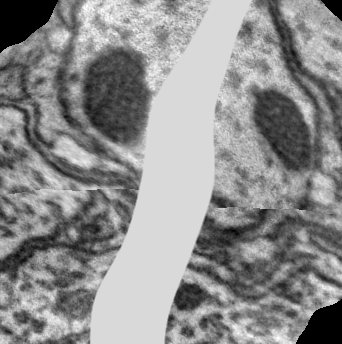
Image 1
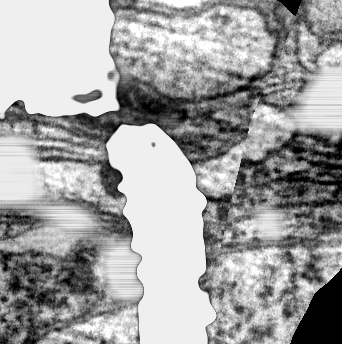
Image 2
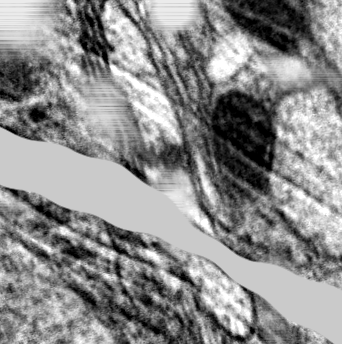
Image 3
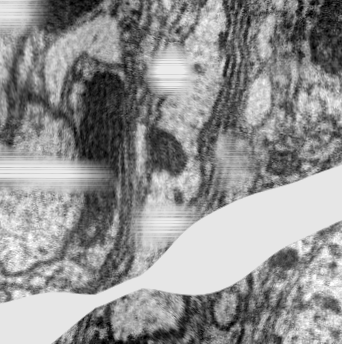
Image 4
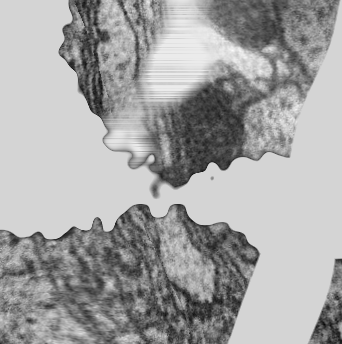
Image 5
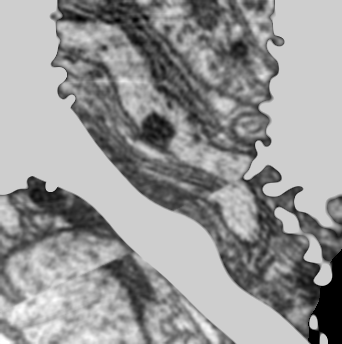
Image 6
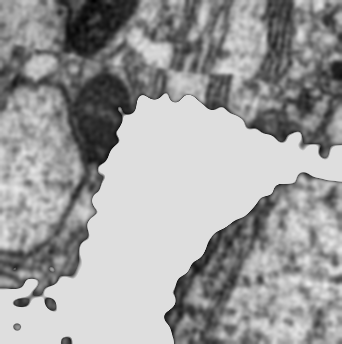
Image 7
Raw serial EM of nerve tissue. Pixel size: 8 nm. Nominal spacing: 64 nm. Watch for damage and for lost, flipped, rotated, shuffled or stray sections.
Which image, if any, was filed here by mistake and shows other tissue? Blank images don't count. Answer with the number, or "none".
1

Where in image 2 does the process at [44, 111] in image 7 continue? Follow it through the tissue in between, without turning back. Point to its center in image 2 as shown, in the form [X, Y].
[187, 57]

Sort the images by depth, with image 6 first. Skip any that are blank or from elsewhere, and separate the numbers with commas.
6, 4, 5, 2, 3, 7

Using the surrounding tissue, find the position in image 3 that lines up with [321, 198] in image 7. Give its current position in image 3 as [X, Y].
[20, 289]

